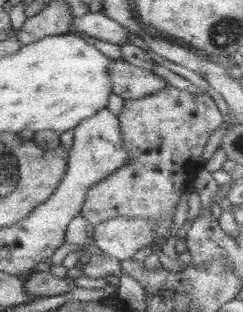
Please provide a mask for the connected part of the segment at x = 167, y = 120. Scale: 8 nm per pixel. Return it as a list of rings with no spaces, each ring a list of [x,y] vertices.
[[[170,85],[166,90],[151,94],[146,98],[125,99],[125,105],[119,117],[126,148],[131,152],[129,163],[110,178],[90,189],[83,214],[90,219],[90,223],[95,227],[118,217],[148,219],[158,228],[159,238],[165,239],[170,236],[168,230],[174,224],[176,208],[178,208],[184,192],[190,186],[192,174],[196,178],[196,172],[204,169],[200,158],[202,158],[210,138],[214,136],[214,132],[224,124],[224,116],[220,112],[216,100],[209,93],[197,95],[186,89]]]

